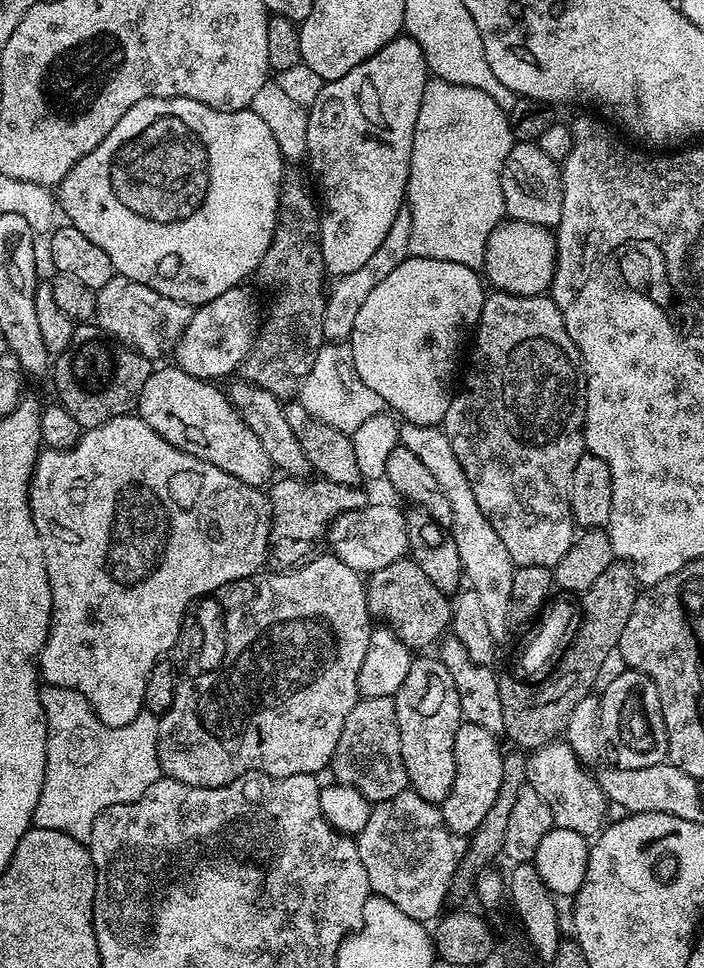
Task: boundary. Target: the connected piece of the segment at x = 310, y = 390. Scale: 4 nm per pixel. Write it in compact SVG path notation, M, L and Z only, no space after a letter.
M328 342L320 348L314 365L300 385L298 402L312 417L351 435L367 418L387 409L384 399L362 382L354 368L352 347L346 342Z

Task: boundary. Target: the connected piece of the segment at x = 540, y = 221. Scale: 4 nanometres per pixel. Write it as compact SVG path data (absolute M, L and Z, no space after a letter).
M536 142L513 143L510 154L502 166L502 198L507 219L518 222L534 222L543 228L555 229L562 218L562 194L564 183L560 177L562 168L557 161L542 150Z

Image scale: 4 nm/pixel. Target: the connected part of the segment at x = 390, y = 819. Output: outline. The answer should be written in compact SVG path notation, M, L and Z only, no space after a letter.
M411 788L394 798L377 801L366 826L357 833L356 841L373 895L386 898L423 924L441 915L456 875L458 851L453 833L445 826L437 805L426 802Z

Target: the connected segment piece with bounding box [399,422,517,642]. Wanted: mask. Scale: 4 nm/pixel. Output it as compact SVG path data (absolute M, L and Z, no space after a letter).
M401 423L399 445L421 459L449 502L451 522L448 525L448 532L454 538L454 544L458 546L458 558L462 558L463 579L467 587L478 594L486 623L490 625L490 634L498 642L503 641L503 636L508 632L508 616L513 615L512 591L517 569L517 565L513 564L510 558L510 550L506 550L502 538L498 537L489 520L482 513L481 507L478 506L474 490L470 487L470 480L462 470L461 463L454 454L454 448L441 427Z

